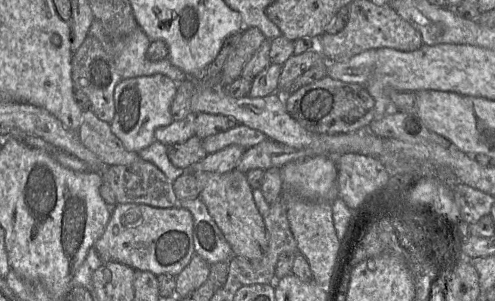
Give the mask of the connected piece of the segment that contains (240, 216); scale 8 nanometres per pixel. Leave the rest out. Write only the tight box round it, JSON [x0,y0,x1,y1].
[195,169,268,259]

